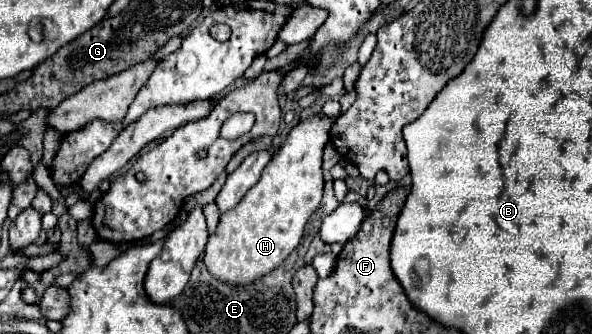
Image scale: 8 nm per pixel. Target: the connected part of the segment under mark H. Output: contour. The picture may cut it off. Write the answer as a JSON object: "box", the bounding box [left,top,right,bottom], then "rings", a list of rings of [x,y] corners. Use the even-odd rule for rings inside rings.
{"box":[203,114,333,284],"rings":[[[313,114],[291,128],[285,142],[275,150],[261,180],[241,198],[241,202],[221,214],[217,230],[209,236],[203,262],[215,278],[229,284],[249,284],[277,268],[301,242],[309,216],[323,196],[323,146],[329,142],[333,120]]]}

